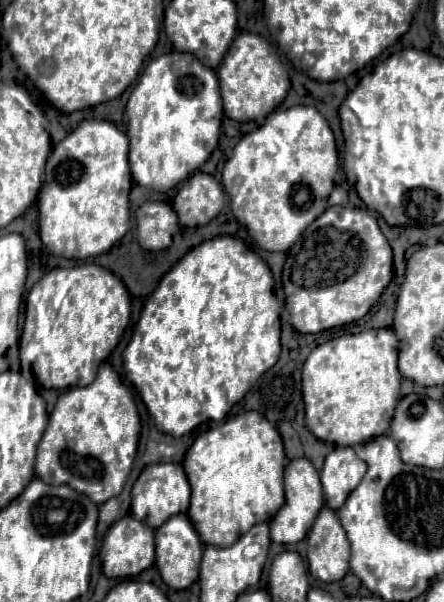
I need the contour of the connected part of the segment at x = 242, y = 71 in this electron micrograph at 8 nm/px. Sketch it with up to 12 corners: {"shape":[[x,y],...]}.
{"shape":[[242,33],[218,67],[224,115],[266,119],[290,89],[274,47]]}

